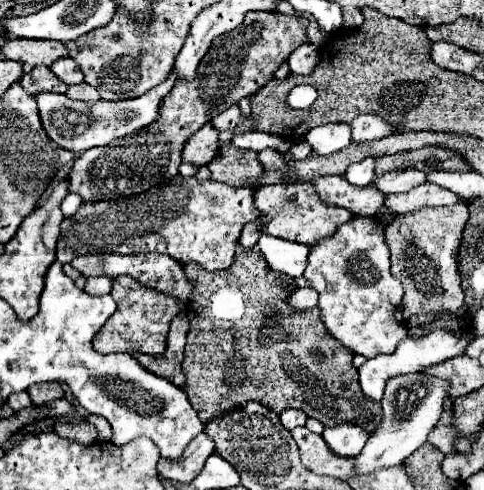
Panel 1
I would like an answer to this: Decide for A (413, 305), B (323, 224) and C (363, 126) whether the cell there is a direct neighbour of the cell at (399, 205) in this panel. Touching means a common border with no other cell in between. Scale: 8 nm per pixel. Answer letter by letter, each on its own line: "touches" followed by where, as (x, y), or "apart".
A: touches (427, 206)
B: apart
C: apart

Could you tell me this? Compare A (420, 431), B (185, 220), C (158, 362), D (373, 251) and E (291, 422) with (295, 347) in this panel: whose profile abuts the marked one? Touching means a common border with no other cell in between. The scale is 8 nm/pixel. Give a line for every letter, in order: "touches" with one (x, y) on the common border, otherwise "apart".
A: touches (380, 421)
B: touches (217, 270)
C: touches (184, 348)
D: touches (331, 334)
E: touches (297, 409)

